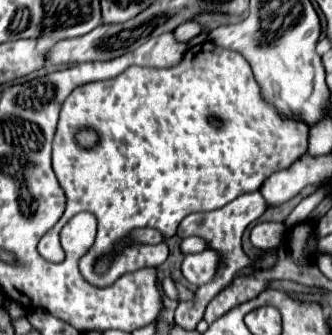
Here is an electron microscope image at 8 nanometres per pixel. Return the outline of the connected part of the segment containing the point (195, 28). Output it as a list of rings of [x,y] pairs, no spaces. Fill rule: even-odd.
[[[191,19],[189,23],[183,23],[183,25],[179,25],[177,29],[175,29],[175,37],[177,37],[177,41],[189,41],[191,37],[195,37],[195,35],[199,35],[201,33],[201,25],[195,21],[195,19]]]

